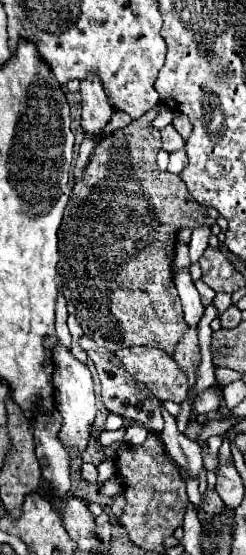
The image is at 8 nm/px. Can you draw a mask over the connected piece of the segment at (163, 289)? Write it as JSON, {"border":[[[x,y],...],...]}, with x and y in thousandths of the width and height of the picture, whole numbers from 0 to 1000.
{"border":[[[626,202],[585,205],[528,227],[439,241],[390,259],[333,321],[293,339],[293,353],[260,382],[236,422],[236,497],[260,501],[252,526],[276,544],[276,562],[309,569],[341,602],[398,623],[472,634],[504,623],[585,620],[642,623],[675,638],[707,641],[715,620],[756,595],[732,533],[699,508],[715,422],[732,411],[772,411],[780,404],[870,407],[894,382],[878,375],[797,368],[732,317],[642,306],[634,277],[659,267],[659,249],[650,234],[618,227],[618,216]]]}

